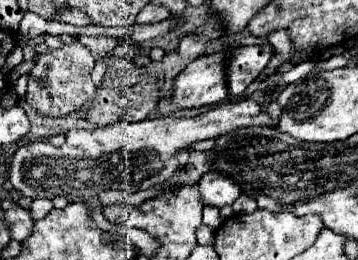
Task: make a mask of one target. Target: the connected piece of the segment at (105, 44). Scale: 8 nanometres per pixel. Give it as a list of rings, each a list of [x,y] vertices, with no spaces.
[[[80,36],[80,44],[86,44],[86,48],[92,52],[94,60],[106,56],[116,44],[122,44],[124,38],[108,38],[108,36]]]

